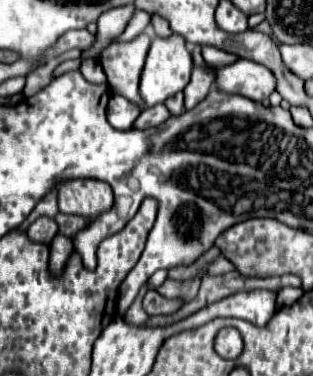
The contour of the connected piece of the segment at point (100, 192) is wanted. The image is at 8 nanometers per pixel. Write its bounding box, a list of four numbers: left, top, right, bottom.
[58,180,114,222]

